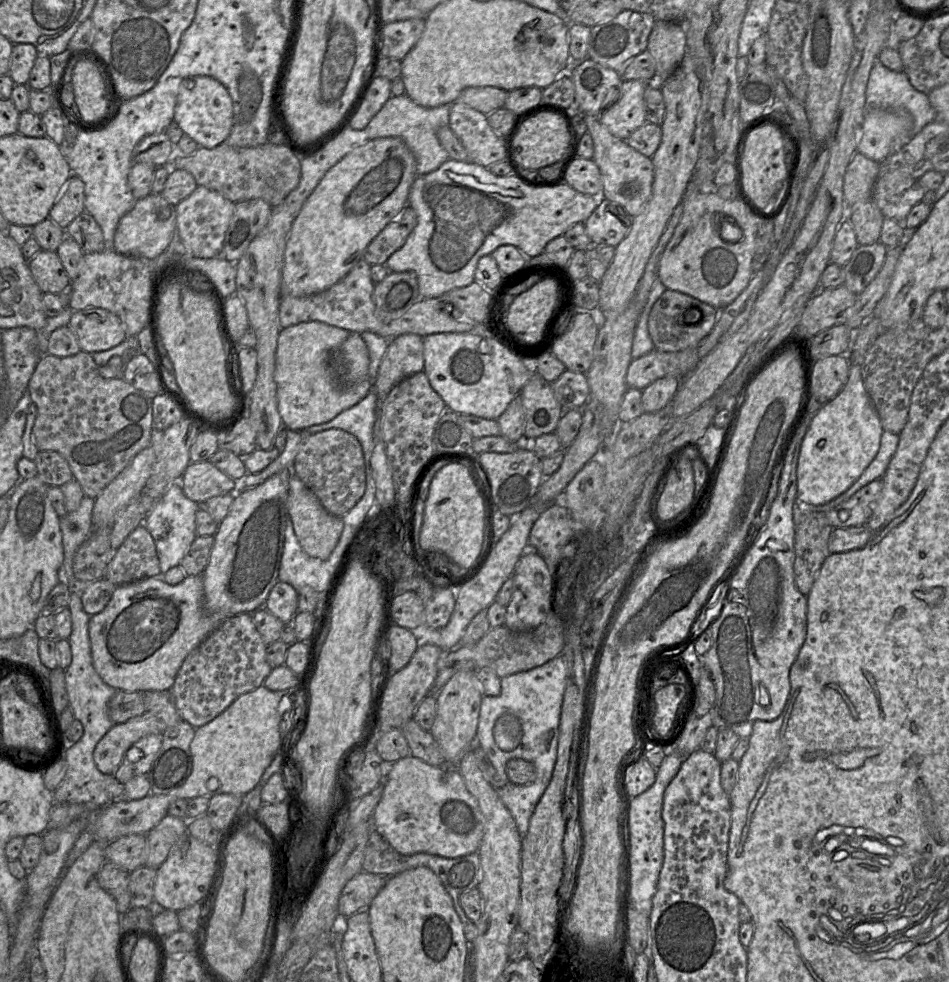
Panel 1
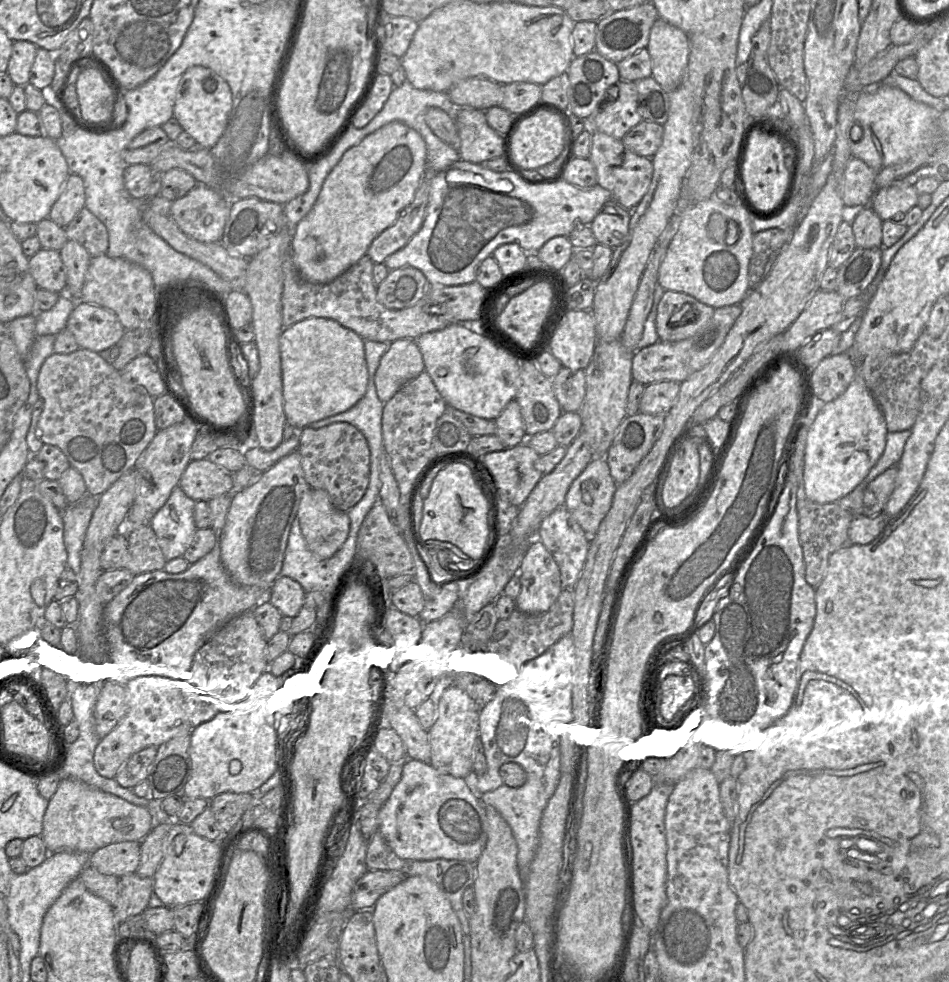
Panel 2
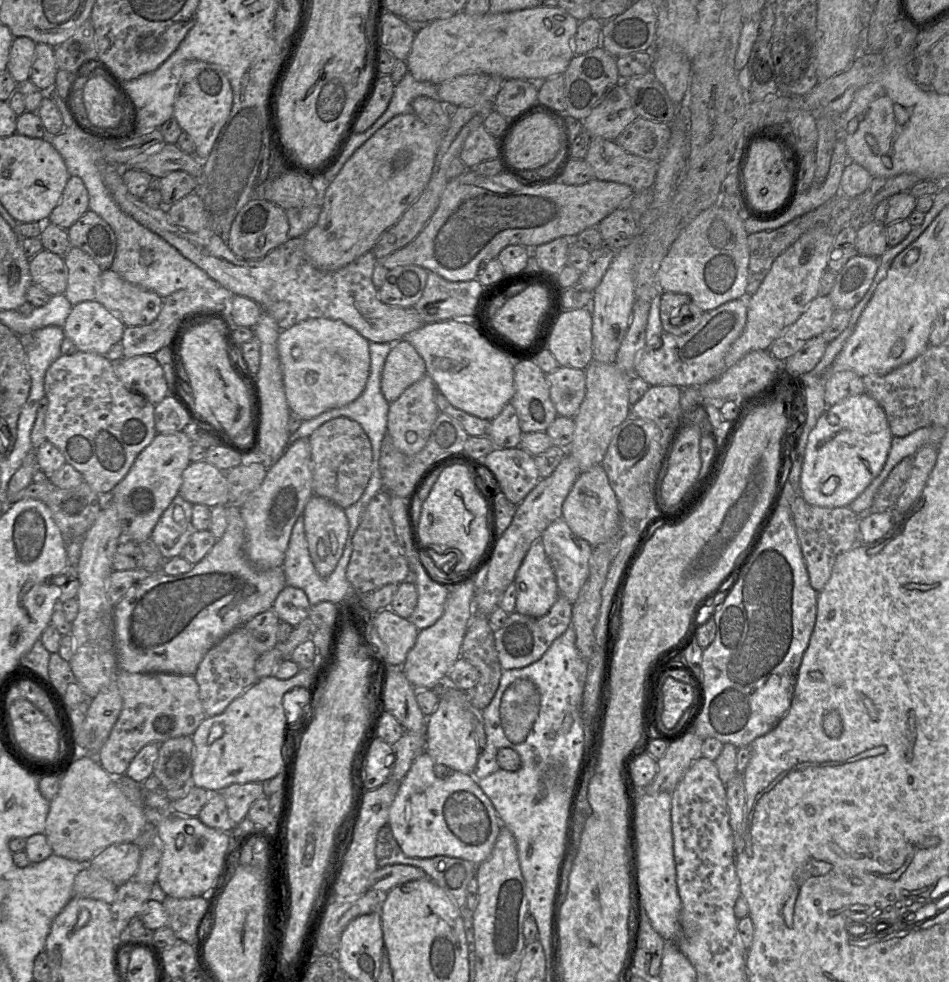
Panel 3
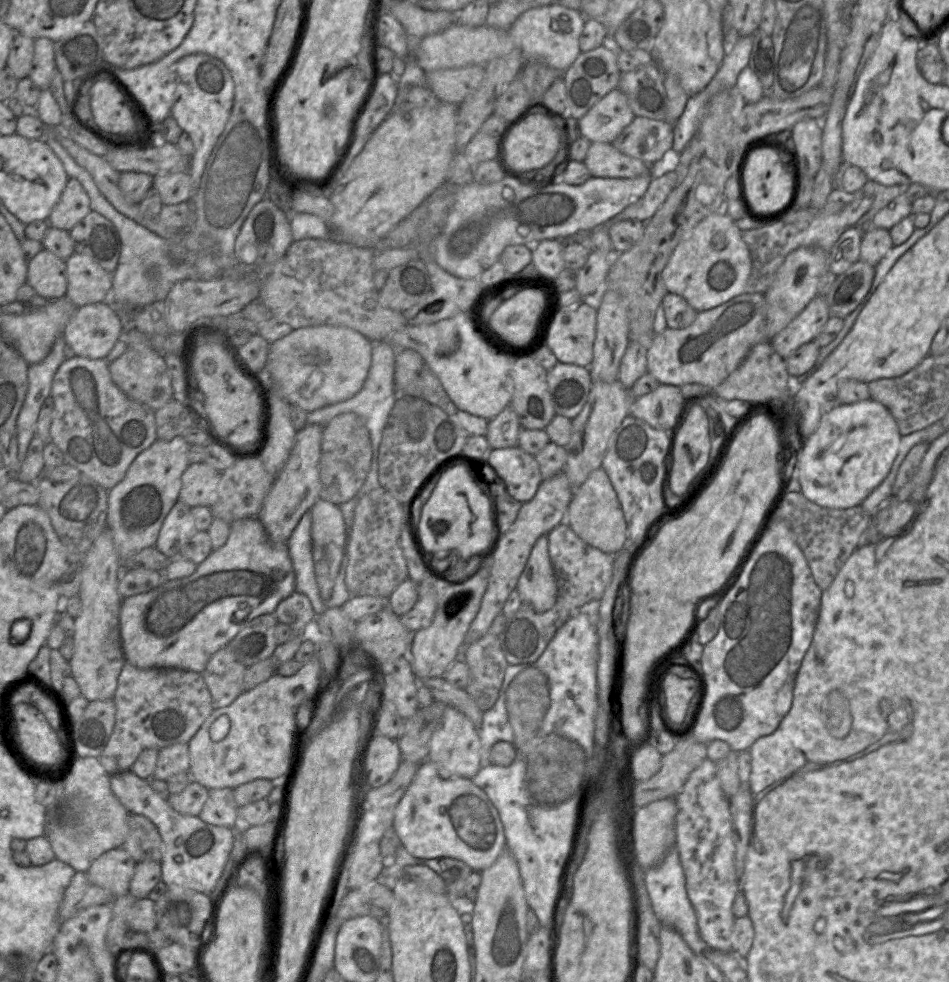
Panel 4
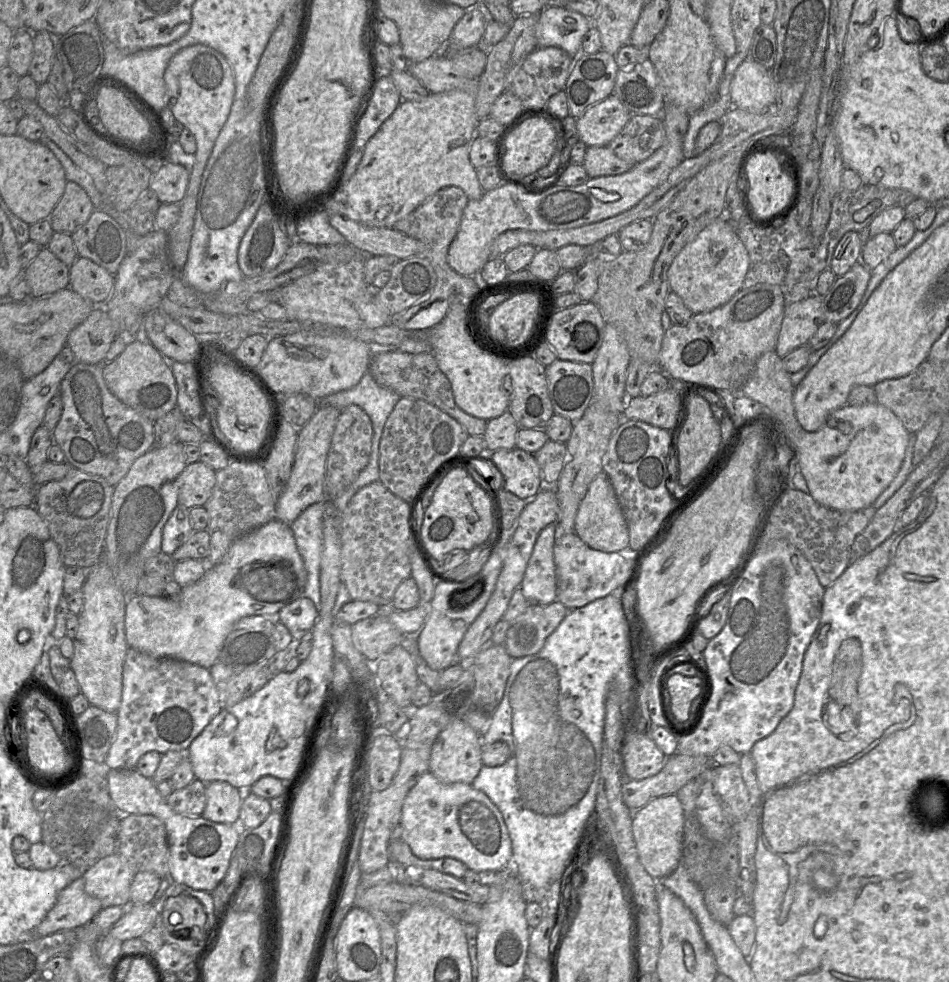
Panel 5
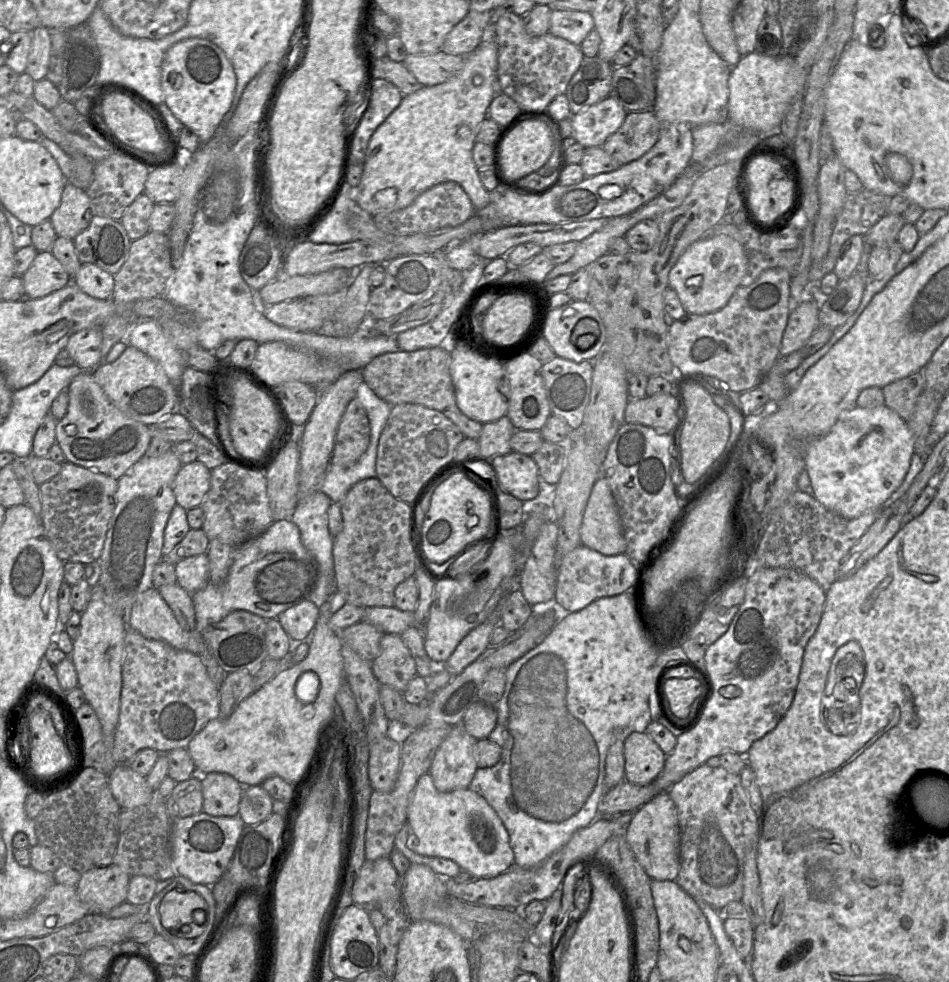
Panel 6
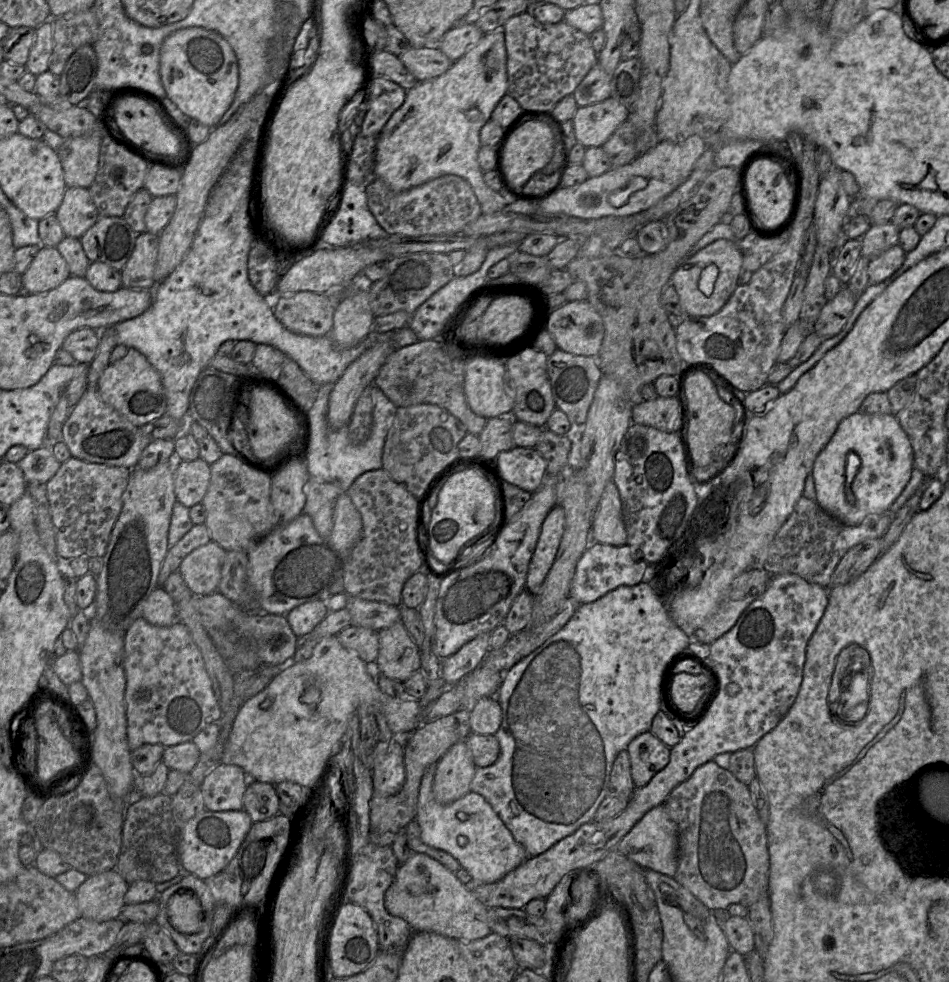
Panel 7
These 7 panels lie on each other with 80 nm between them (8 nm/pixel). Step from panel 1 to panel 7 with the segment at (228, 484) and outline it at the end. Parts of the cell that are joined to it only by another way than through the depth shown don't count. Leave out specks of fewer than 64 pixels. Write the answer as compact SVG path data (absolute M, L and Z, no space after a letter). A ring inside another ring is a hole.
M201 458L175 460L174 492L176 500L190 508L202 502L210 482L210 465Z

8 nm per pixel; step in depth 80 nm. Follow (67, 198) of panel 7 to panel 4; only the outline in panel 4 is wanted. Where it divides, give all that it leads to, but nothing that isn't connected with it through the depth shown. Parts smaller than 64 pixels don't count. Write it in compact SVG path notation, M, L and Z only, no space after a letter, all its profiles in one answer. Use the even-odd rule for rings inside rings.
M68 177L66 186L47 222L51 227L70 231L90 211L90 199L85 189L77 179Z

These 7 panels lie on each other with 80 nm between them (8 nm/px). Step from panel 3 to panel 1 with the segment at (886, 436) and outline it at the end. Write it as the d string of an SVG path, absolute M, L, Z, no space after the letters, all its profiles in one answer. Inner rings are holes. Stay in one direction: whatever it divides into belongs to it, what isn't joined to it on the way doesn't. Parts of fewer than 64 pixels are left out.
M850 365L850 371L849 371L849 378L843 389L829 402L824 404L814 415L809 428L804 436L798 464L797 464L797 493L796 498L800 501L803 501L807 504L811 505L822 505L825 504L832 499L836 498L843 492L845 492L863 473L863 471L867 468L867 466L872 462L872 460L875 458L879 451L880 447L880 440L881 435L883 433L883 427L881 424L881 420L879 418L879 415L866 391L863 378L861 375L861 367L860 365Z

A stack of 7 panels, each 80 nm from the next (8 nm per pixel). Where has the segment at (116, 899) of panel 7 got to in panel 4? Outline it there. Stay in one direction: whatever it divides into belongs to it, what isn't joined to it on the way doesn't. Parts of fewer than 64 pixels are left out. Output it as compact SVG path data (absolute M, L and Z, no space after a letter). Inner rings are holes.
M121 847L108 850L96 858L87 870L88 880L109 891L113 897L129 892L136 862Z

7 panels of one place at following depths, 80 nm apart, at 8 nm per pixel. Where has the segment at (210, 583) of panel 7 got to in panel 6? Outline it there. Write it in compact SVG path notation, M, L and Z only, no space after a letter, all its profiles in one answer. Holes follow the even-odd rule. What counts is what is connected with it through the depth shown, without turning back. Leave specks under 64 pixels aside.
M207 553L182 559L175 569L177 583L189 593L195 593L210 583Z

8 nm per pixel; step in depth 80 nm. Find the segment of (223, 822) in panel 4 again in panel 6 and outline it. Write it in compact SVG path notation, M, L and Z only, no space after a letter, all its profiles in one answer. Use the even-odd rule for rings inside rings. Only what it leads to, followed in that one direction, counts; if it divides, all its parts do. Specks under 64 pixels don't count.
M220 772L201 774L203 812L211 816L239 814L243 786L231 775Z

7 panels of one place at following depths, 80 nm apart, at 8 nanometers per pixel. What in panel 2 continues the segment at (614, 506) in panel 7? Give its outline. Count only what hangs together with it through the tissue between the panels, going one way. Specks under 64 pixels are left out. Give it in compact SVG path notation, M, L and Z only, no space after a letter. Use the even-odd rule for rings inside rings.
M594 457L569 487L563 507L587 536L596 534L617 486L605 457Z

